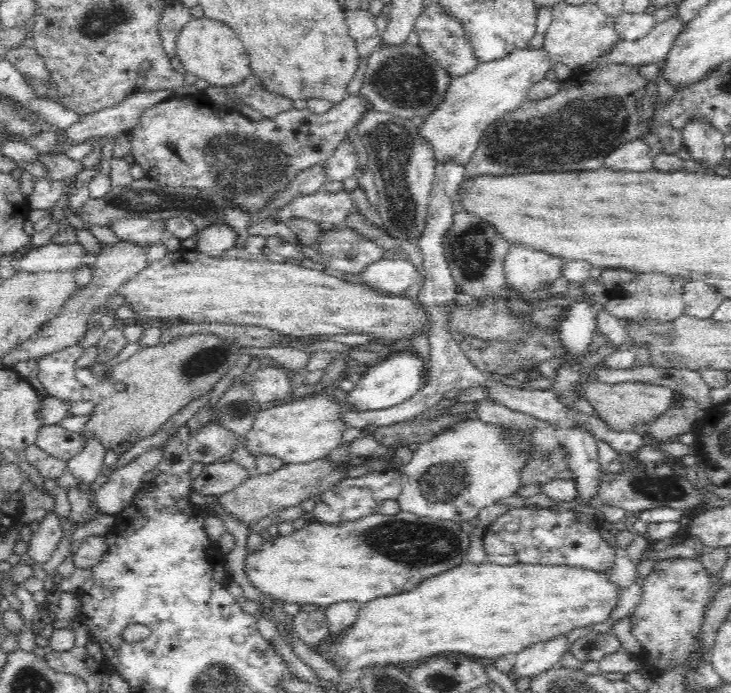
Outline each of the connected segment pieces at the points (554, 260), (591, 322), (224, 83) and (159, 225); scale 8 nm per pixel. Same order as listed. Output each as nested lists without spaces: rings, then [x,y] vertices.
[[[514,244],[504,263],[507,282],[516,292],[538,290],[562,275],[567,262],[562,256]]]
[[[586,300],[583,303],[570,303],[569,317],[561,325],[561,338],[564,338],[568,355],[584,353],[595,339],[596,311],[594,305]]]
[[[202,17],[188,23],[178,39],[178,56],[185,70],[197,78],[206,80],[212,86],[232,89],[245,84],[245,80],[254,76],[246,47],[236,38],[234,30],[220,21],[211,21]]]
[[[122,216],[112,220],[108,227],[120,241],[138,244],[159,243],[164,230],[163,222],[154,220],[152,216],[148,218]]]

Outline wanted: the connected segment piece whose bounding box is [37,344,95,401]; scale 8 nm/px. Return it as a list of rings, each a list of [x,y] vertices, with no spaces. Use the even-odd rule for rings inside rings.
[[[80,344],[69,346],[37,360],[39,364],[37,377],[49,395],[66,400],[82,398],[85,401],[94,398],[94,389],[85,387],[75,378],[78,369],[74,364],[82,356],[84,349]]]

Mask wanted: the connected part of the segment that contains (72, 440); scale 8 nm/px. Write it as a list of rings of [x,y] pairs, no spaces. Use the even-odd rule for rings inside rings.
[[[44,425],[35,442],[50,456],[68,462],[84,450],[85,438],[81,433],[72,432],[60,425]]]

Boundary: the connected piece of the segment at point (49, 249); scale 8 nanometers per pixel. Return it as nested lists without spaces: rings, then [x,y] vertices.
[[[50,243],[30,250],[18,260],[11,261],[10,266],[6,268],[16,273],[39,273],[83,266],[88,262],[92,263],[93,260],[94,256],[89,255],[79,243],[74,246],[59,246]]]

